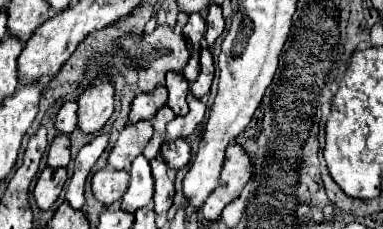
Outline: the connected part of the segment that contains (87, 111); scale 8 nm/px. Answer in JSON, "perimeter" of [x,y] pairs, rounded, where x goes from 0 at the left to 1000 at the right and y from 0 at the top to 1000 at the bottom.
{"perimeter":[[[264,323],[201,437],[201,550],[217,585],[253,585],[295,498],[295,376]]]}

